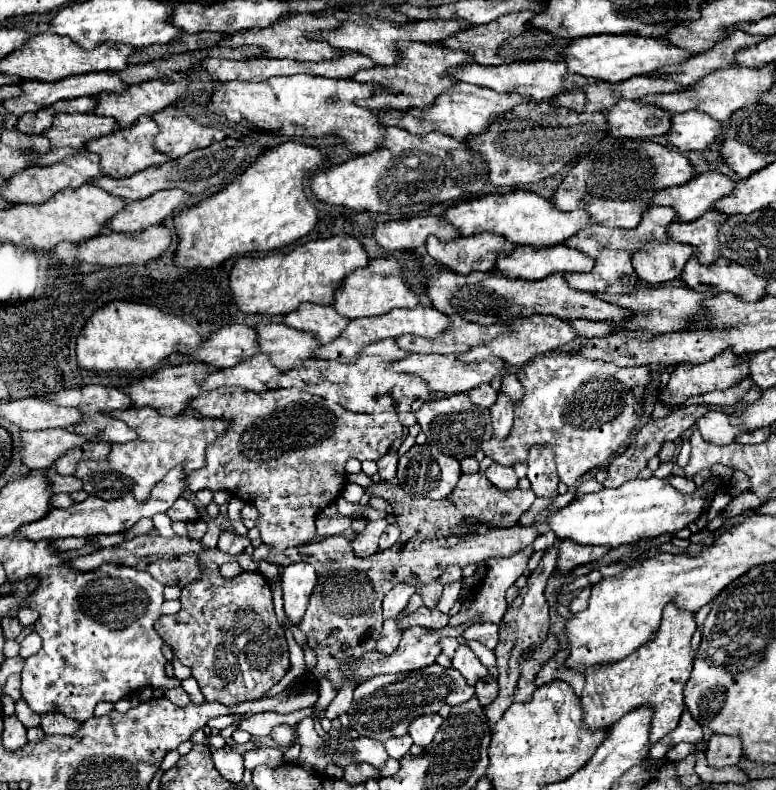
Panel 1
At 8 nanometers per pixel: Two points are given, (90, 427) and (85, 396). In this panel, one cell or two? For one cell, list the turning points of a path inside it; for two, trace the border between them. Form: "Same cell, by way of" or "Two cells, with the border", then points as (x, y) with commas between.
Same cell, by way of (94, 404)

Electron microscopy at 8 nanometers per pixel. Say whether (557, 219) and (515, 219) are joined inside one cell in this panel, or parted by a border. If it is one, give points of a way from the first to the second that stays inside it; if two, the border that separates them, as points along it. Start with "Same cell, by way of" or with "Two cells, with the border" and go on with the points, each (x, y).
Same cell, by way of (536, 220)

